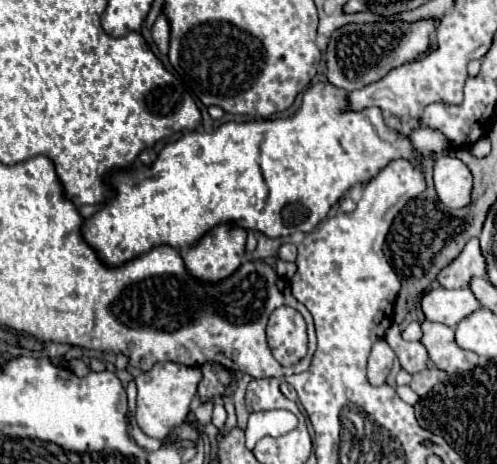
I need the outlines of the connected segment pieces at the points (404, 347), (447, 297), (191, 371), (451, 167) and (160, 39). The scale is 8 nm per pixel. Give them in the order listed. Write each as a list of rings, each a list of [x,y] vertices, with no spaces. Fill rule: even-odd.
[[[393,323],[387,333],[385,333],[385,339],[387,343],[395,349],[395,355],[397,359],[401,361],[401,367],[409,373],[419,373],[427,367],[427,361],[429,361],[429,355],[427,355],[427,349],[419,343],[419,341],[405,341],[401,335],[399,335],[399,327]]]
[[[431,289],[421,297],[421,307],[427,321],[439,321],[455,327],[459,321],[475,313],[481,303],[471,289]]]
[[[155,363],[153,369],[141,373],[135,377],[137,385],[137,423],[149,437],[165,437],[173,427],[179,427],[185,423],[189,415],[189,403],[197,395],[197,385],[203,379],[203,373],[199,367],[187,367],[179,363]]]
[[[443,155],[435,161],[433,183],[439,201],[449,209],[461,209],[471,201],[471,171],[453,155]]]
[[[159,13],[159,17],[155,19],[155,23],[153,23],[153,27],[151,27],[151,35],[153,35],[153,41],[155,41],[157,49],[159,49],[163,55],[167,55],[167,51],[169,51],[169,33],[171,33],[169,19],[167,19],[163,13]]]

